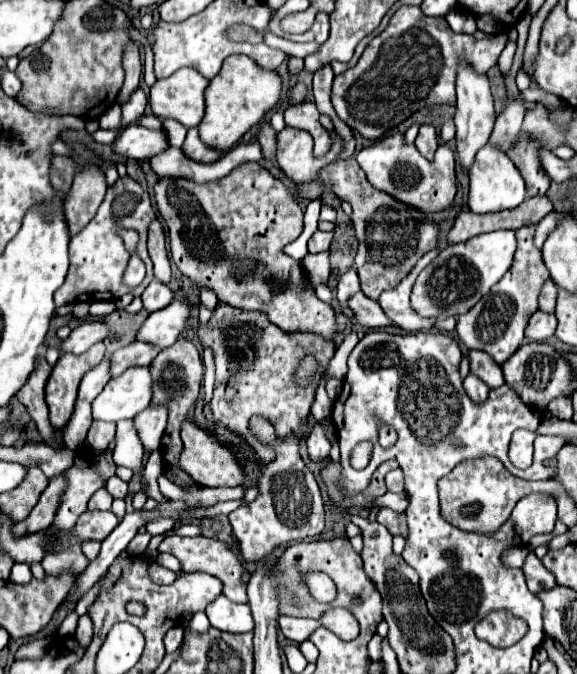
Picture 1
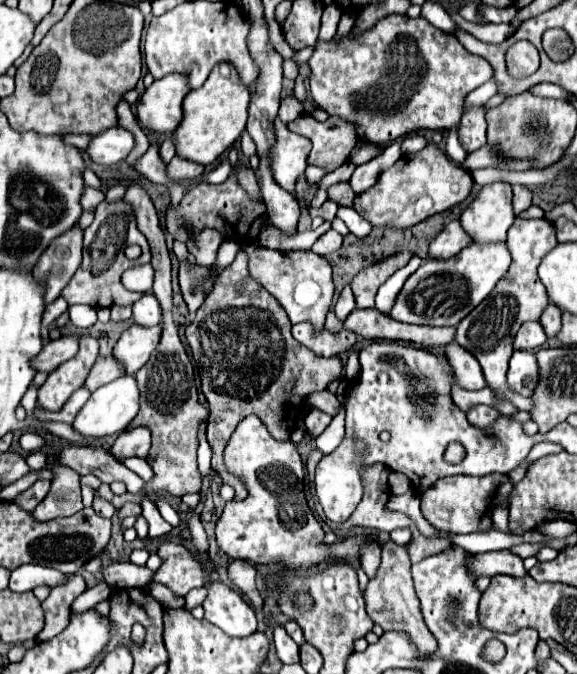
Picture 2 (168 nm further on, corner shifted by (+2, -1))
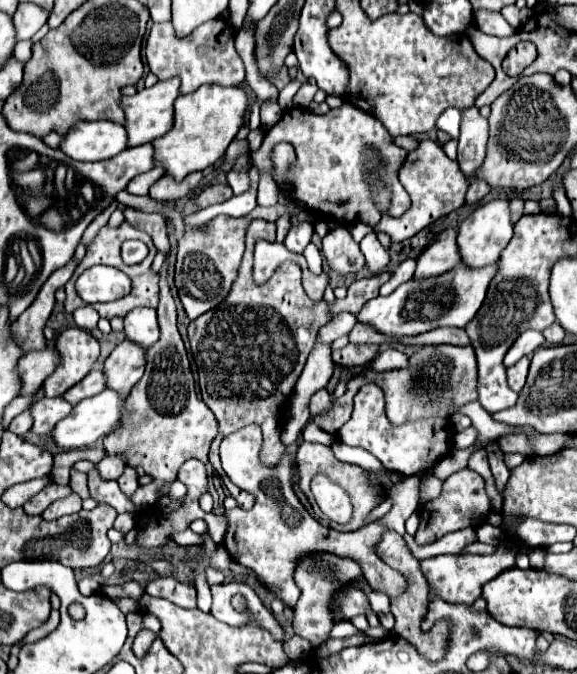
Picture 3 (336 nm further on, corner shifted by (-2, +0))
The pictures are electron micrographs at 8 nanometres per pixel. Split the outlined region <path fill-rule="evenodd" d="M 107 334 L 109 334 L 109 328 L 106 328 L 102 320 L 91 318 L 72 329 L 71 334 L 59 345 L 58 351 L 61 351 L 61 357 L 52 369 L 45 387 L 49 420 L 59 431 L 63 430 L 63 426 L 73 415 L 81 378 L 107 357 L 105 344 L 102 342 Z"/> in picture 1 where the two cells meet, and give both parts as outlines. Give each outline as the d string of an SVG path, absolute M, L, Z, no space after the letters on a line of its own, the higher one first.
M88 319L72 329L71 334L61 341L58 351L61 354L82 355L94 343L102 342L109 334L109 328L101 319Z
M94 343L82 355L61 354L45 387L49 420L53 427L63 430L75 407L81 378L107 357L105 344Z

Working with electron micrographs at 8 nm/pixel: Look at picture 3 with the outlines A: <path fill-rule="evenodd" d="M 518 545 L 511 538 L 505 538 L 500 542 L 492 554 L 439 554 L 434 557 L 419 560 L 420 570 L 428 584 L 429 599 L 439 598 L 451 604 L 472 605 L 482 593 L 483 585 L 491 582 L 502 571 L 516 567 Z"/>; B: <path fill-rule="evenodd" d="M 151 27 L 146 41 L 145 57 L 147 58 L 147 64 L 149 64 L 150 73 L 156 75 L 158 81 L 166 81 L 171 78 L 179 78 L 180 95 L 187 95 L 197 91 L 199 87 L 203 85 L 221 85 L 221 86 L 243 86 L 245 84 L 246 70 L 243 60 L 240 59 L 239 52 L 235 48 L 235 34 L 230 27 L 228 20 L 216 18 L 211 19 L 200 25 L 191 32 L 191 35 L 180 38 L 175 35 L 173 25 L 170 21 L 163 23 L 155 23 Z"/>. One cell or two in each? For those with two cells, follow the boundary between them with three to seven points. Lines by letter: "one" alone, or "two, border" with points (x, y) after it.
A: one
B: one

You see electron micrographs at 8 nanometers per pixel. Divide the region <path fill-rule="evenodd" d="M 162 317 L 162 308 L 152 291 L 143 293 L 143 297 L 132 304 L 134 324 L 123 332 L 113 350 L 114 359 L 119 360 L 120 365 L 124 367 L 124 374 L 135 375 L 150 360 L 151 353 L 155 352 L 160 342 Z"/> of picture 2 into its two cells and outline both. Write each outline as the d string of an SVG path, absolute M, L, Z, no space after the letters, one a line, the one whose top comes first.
M152 291L143 293L135 304L132 304L132 319L135 324L143 327L155 327L162 323L162 308Z
M162 323L155 327L133 324L119 338L113 350L114 359L124 367L124 374L135 375L150 360L162 334Z

